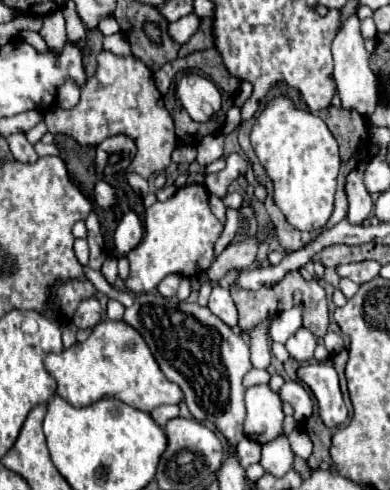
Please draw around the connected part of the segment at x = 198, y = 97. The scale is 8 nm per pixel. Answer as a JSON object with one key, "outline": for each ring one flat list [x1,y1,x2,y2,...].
{"outline":[[186,74,178,88,176,94,186,108,186,112,192,116,196,122,206,122,214,112,220,110,222,104,221,92,218,92,216,84,200,74]]}

